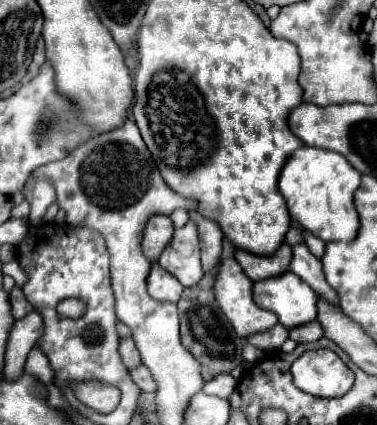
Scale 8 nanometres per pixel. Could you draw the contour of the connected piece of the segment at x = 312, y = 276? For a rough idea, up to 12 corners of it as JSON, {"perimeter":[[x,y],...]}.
{"perimeter":[[305,244],[293,246],[289,270],[301,276],[319,296],[337,304],[321,260]]}

